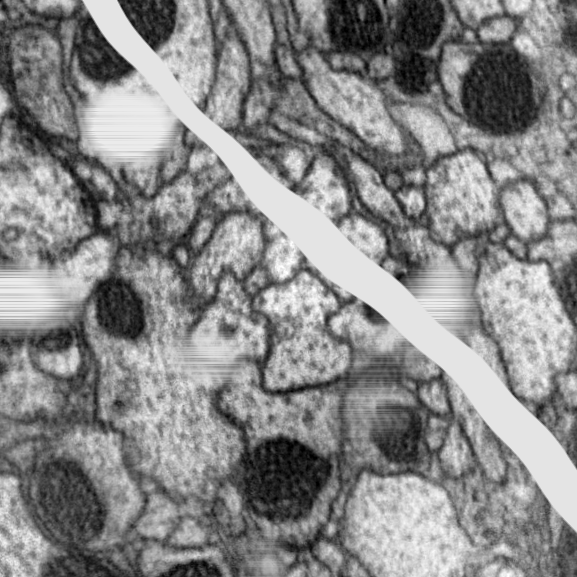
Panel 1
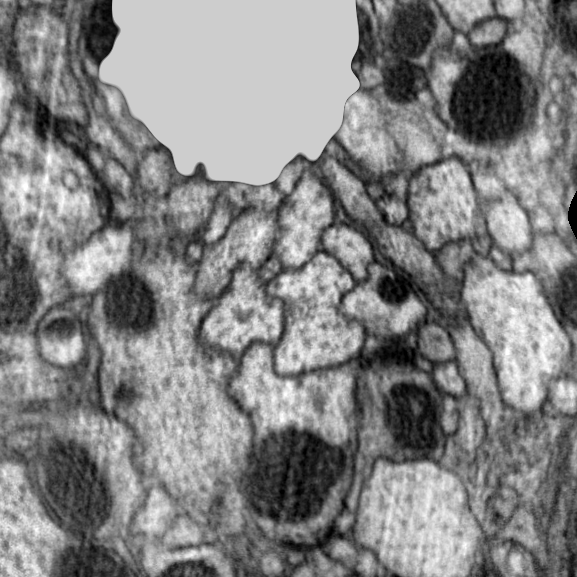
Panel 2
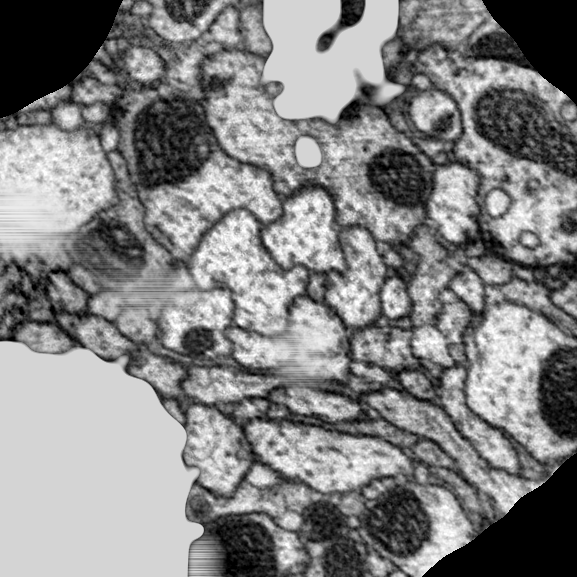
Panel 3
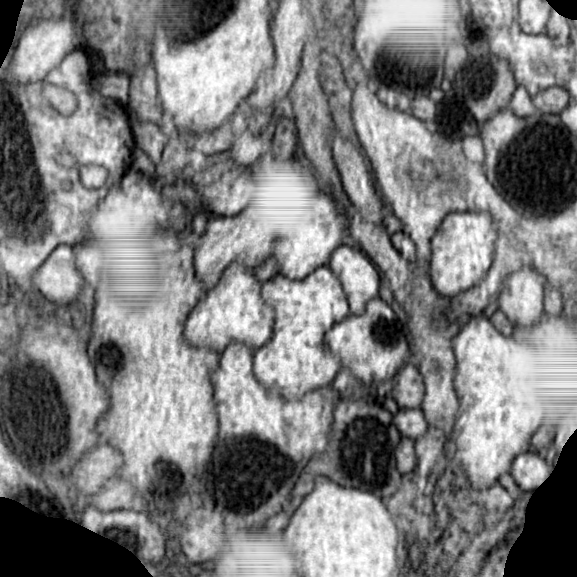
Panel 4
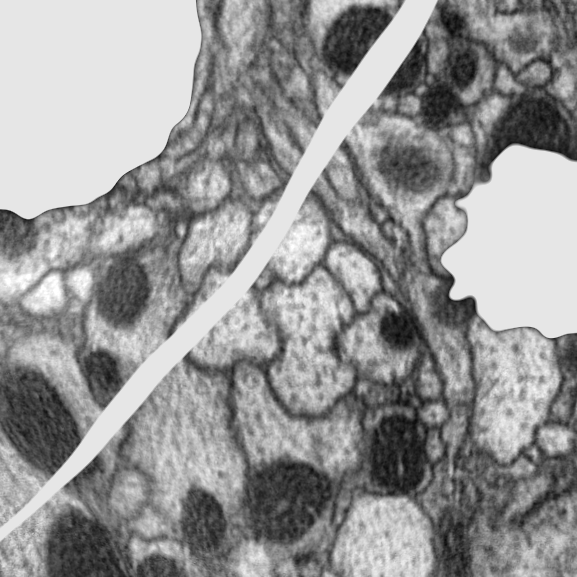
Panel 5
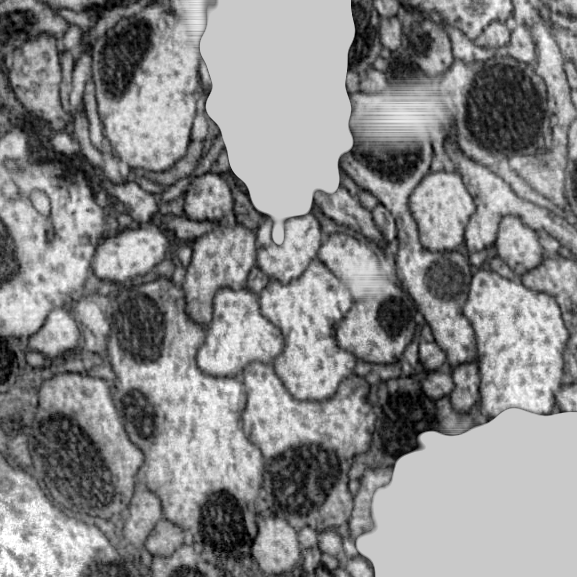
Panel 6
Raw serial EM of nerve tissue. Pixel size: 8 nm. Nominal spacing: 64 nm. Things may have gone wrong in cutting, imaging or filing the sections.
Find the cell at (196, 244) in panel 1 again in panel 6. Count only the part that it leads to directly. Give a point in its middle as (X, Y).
(209, 199)

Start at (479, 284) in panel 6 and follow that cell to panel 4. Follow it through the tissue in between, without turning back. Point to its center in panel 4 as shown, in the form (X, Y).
(497, 379)

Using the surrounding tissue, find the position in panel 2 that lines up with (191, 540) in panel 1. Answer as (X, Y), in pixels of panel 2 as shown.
(188, 539)

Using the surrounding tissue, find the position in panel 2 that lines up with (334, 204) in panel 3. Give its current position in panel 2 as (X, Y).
(199, 327)

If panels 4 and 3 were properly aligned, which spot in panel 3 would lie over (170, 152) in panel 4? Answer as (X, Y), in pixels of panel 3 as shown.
(469, 277)

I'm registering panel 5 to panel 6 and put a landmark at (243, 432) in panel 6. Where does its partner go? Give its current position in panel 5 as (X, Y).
(230, 440)

